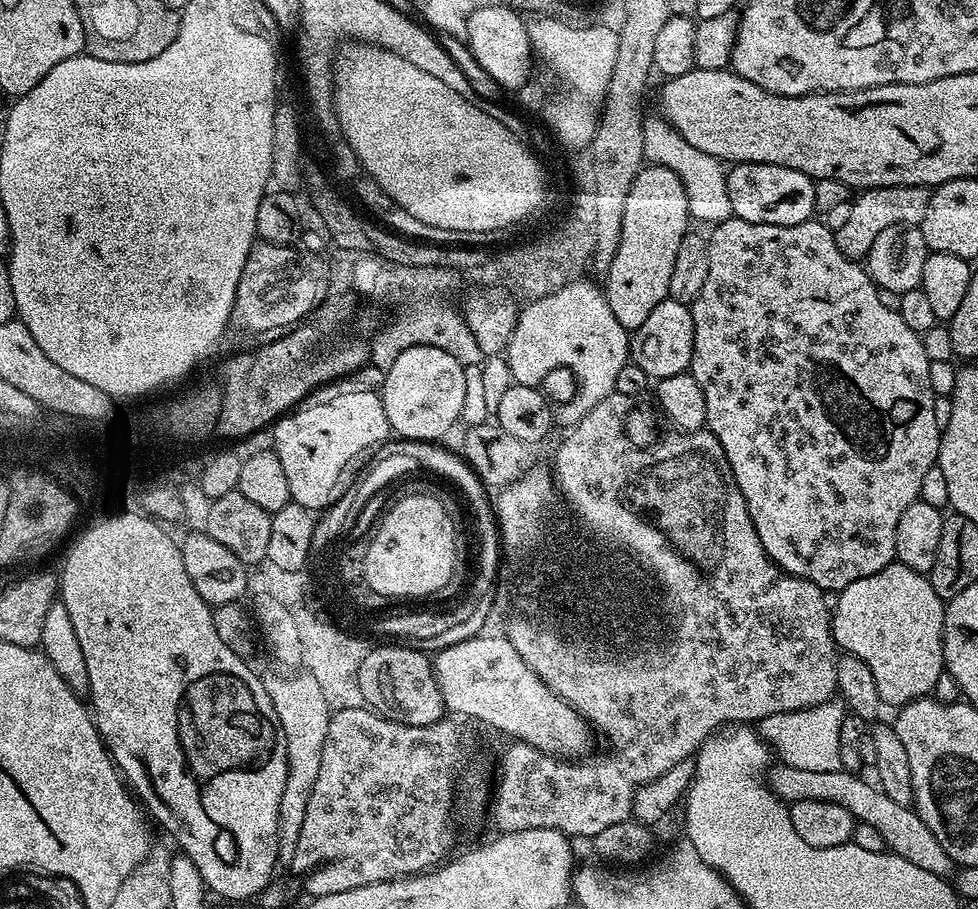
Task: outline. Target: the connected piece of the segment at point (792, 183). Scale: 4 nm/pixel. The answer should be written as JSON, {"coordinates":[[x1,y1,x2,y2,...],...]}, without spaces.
{"coordinates":[[732,164,727,169,730,206,735,219,759,224,794,226,813,219,816,212,811,176,773,164]]}

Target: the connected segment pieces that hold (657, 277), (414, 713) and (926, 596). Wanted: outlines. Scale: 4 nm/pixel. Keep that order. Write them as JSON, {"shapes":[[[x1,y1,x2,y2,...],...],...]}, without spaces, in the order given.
{"shapes":[[[648,164,641,168,640,172,634,178,634,186,630,186,630,194,626,198,626,210,622,210,622,238,618,242,618,254,614,254,614,262,610,262,606,273,606,279,603,281,604,296,608,300,610,310,614,310,614,318,618,318,618,322,622,322,622,326,629,330,634,330,638,326,642,326,642,322,646,322,646,317,652,313,654,306,658,306,658,302,669,299,668,287,670,286,670,274,674,270,674,257,678,255,678,246,682,242,682,238,690,231,690,217,688,215,688,198,686,190,678,174,674,174,674,170,670,170,661,164]],[[384,642,381,648,370,647,359,657,360,669,355,669,354,681,361,688,364,704,369,708,380,704,380,695,392,696,388,708,396,716,404,716,404,724,410,726,430,726,445,719,446,709,442,690,438,688,432,660,424,657,416,648,403,648,400,642]],[[893,562,878,570,878,574,850,582,835,600,830,612,832,638,845,653,862,658,870,666,870,674,874,674,878,694,885,705,903,706,935,693,938,678,946,672,946,604,934,594,934,586,925,573]]]}

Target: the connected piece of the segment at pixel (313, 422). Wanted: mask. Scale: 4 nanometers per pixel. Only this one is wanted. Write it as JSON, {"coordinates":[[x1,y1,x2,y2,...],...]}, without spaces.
{"coordinates":[[375,391,344,392,321,404,303,408,281,416,271,425,271,447,286,473,286,482,292,495,291,503,313,510,324,510,333,503,340,475,347,470,348,464,354,463,367,448,380,443,383,445,389,439,388,419]]}

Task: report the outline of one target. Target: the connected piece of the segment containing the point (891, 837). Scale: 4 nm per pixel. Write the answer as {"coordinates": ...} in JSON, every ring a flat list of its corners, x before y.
{"coordinates":[[780,762,767,773,766,783,775,796,780,797,789,805,806,800,822,800,834,802,836,806,850,810,853,821,866,826,874,826,874,830,878,830,878,834,882,834,887,851,906,858,906,862,914,862,914,866,918,866,921,870,930,870,930,874,945,878,951,877,954,865,950,854,946,854,946,850,942,850,942,842,938,842,938,838,934,838,930,826,926,826,926,822,922,822,915,807,899,804,892,801,891,798,886,798,886,794,879,786,872,782,867,784,866,781,859,780,860,778,857,773,845,772,841,767,829,771,809,771,798,770,794,766]]}

